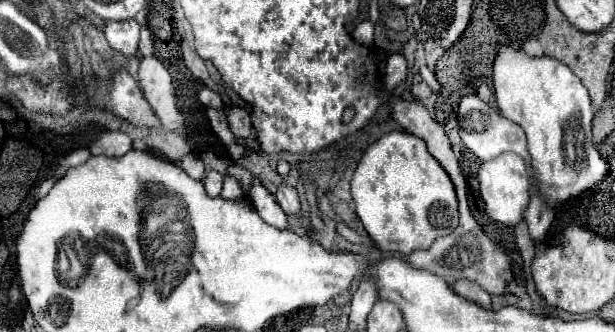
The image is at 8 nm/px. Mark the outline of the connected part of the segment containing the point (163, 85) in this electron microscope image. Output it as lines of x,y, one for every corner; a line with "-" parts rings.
143,56
139,64
139,82
145,98
157,110
167,130
181,132
183,116
175,106
175,90
171,74
155,56

